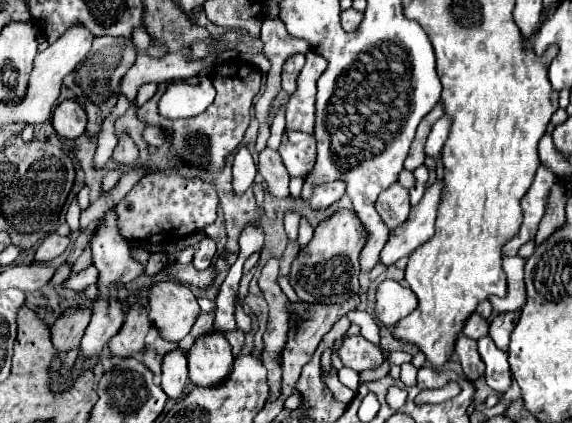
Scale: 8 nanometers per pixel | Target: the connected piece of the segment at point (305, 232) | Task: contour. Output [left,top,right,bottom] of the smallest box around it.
[298,217,314,247]

